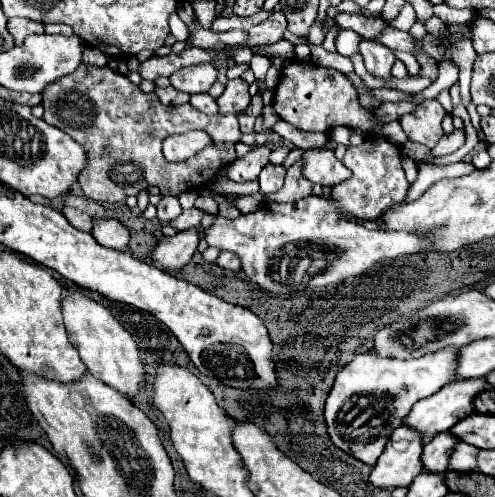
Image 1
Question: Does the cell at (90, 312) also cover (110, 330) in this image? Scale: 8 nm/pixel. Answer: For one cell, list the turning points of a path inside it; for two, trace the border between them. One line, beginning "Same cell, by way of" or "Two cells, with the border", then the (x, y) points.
Same cell, by way of (101, 321)

